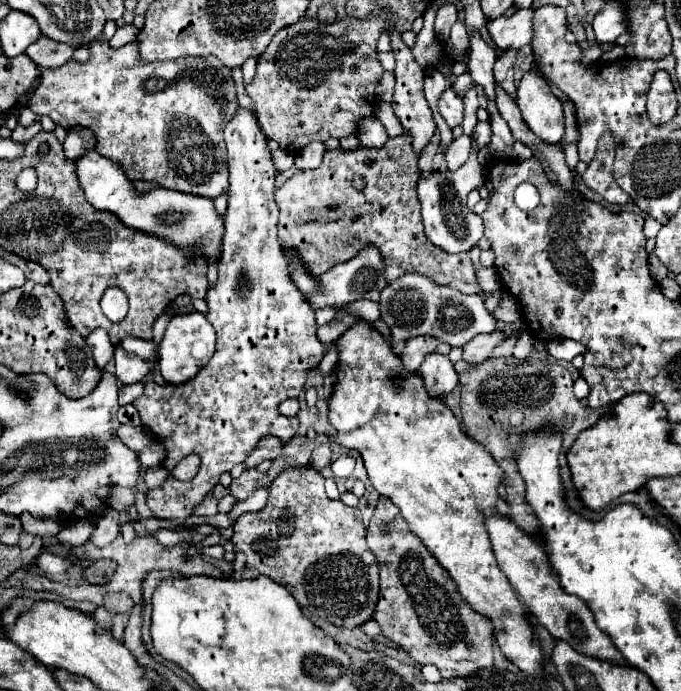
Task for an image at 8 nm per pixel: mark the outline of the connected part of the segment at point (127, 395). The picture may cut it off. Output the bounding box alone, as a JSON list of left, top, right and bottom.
[119,383,143,405]

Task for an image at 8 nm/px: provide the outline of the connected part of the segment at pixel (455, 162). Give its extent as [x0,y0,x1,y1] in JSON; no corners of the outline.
[445,135,471,171]

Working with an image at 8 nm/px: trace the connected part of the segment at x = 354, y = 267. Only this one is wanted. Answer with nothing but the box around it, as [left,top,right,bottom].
[307,245,387,309]

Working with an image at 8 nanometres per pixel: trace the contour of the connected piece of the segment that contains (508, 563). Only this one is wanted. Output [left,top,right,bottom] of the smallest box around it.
[485,513,625,663]

